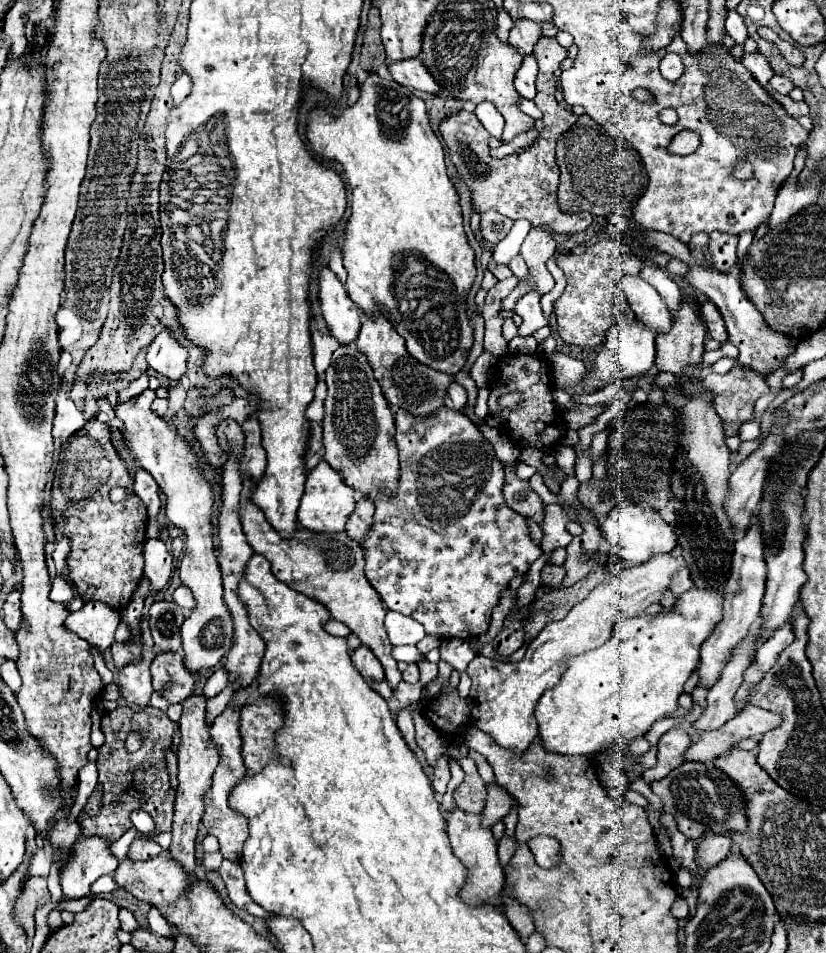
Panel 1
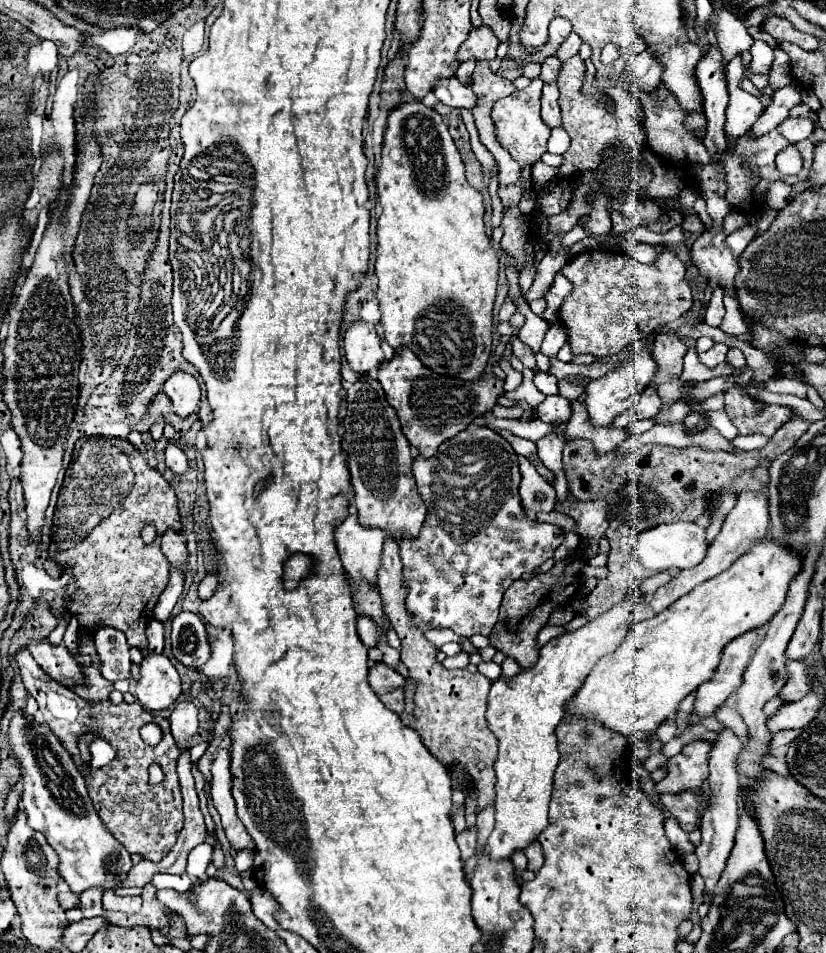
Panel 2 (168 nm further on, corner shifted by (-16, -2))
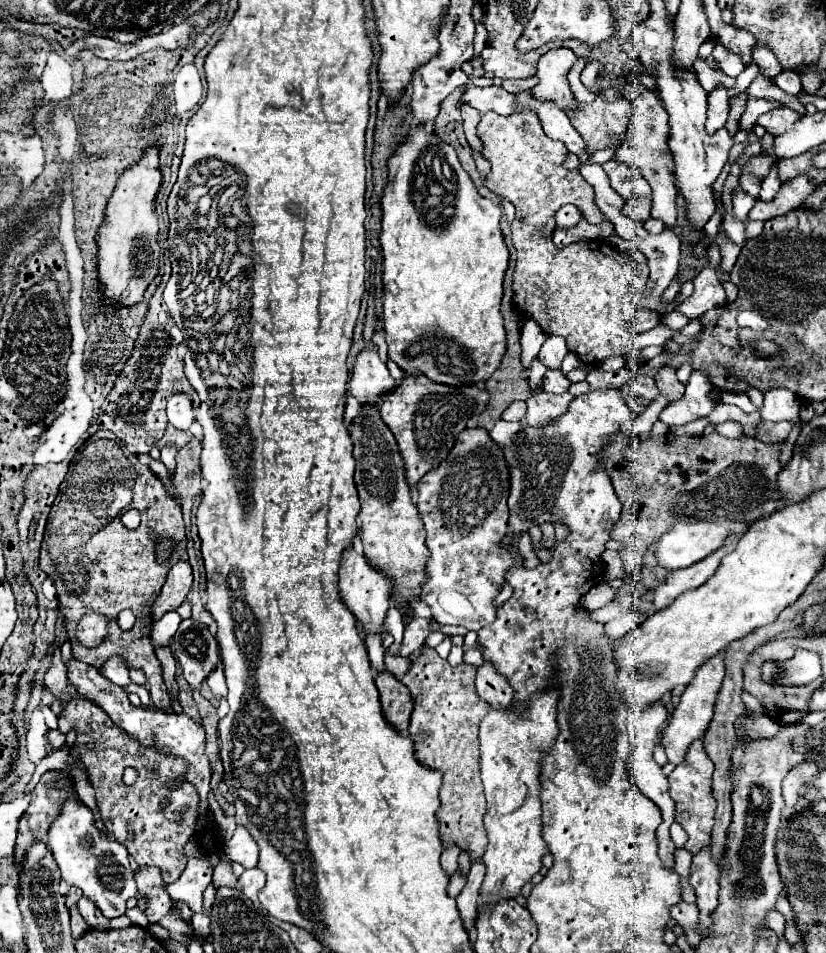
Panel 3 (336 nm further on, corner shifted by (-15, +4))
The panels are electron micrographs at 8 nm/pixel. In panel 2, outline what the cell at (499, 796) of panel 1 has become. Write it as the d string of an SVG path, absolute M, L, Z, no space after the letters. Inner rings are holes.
M626 595L612 609L608 609L602 615L598 615L596 619L588 621L578 631L562 633L562 635L550 639L540 649L540 657L534 667L522 669L518 675L510 677L510 679L506 679L502 675L492 683L490 695L488 695L486 719L488 719L490 731L498 737L498 759L494 763L494 769L496 769L496 799L494 799L496 825L488 837L490 855L494 859L504 859L504 857L510 857L516 849L524 849L548 825L548 803L550 803L550 793L552 793L552 775L554 775L554 769L560 759L558 749L556 749L554 729L564 719L564 705L576 693L584 675L588 675L588 671L594 667L594 663L602 655L612 653L612 651L616 651L616 647L620 647L620 643L624 641L624 637L628 633L628 627L632 627L636 621L644 621L652 615L650 601L652 601L652 595L644 595L644 597Z

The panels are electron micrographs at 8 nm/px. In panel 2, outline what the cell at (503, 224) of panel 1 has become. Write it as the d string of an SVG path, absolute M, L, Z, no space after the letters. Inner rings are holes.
M488 131L488 149L494 155L494 159L498 161L498 183L500 187L508 187L514 185L520 179L520 165L510 157L510 153L496 141L494 131Z

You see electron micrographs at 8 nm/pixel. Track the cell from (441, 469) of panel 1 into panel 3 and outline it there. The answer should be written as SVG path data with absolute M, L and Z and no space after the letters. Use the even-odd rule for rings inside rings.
M465 429L459 435L459 441L451 449L447 461L435 469L435 473L427 473L423 481L417 485L417 509L419 517L425 523L427 531L427 547L431 551L431 559L427 561L427 583L421 591L421 601L427 603L433 611L433 617L443 625L461 625L469 631L479 631L489 625L497 617L497 609L493 605L495 595L503 585L503 575L509 567L523 563L523 557L511 549L501 547L501 539L507 531L507 495L509 495L509 477L507 465L503 459L503 451L489 437L485 429Z

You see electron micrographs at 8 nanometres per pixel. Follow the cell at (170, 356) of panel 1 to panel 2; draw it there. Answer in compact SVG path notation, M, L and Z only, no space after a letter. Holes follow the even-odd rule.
M184 371L172 373L164 383L164 391L174 405L174 413L178 413L180 417L188 417L198 409L200 383L194 375Z

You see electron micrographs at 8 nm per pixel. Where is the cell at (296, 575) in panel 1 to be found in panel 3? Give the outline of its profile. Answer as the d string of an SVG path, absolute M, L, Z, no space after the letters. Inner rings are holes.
M415 617L412 621L405 626L403 641L399 650L399 655L402 657L413 654L432 633L431 619Z

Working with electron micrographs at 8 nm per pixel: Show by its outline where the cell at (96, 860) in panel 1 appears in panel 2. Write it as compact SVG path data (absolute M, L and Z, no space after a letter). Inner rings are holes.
M92 887L92 889L82 891L78 895L80 897L80 911L84 913L84 917L98 917L104 913L102 895L104 895L102 887Z

